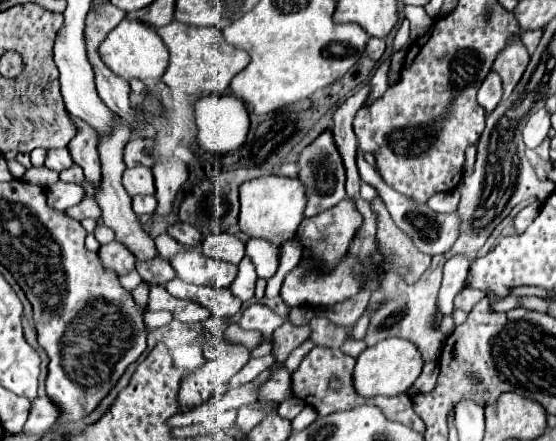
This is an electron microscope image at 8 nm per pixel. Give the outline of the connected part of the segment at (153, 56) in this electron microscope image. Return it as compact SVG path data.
M123 19L109 35L107 39L101 43L101 59L103 63L115 71L115 75L121 75L123 79L141 79L141 81L147 81L147 79L161 79L161 75L165 73L167 69L167 63L169 63L169 53L167 53L167 47L163 45L161 37L157 35L157 31L147 25L147 23L141 23L139 19Z

